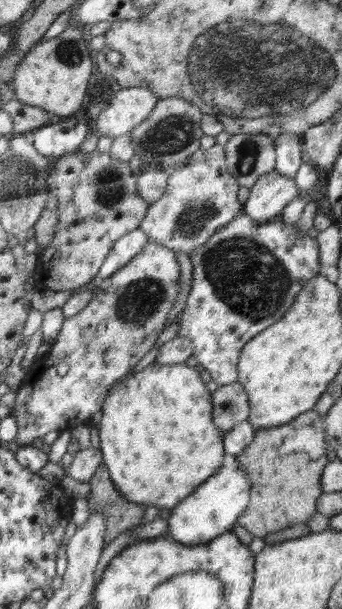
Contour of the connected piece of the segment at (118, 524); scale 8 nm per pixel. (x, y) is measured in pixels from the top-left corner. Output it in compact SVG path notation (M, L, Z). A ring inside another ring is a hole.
M103 468L88 482L91 492L86 499L90 512L100 512L103 509L106 516L105 546L119 534L144 522L146 506L123 498L111 481L108 470Z

